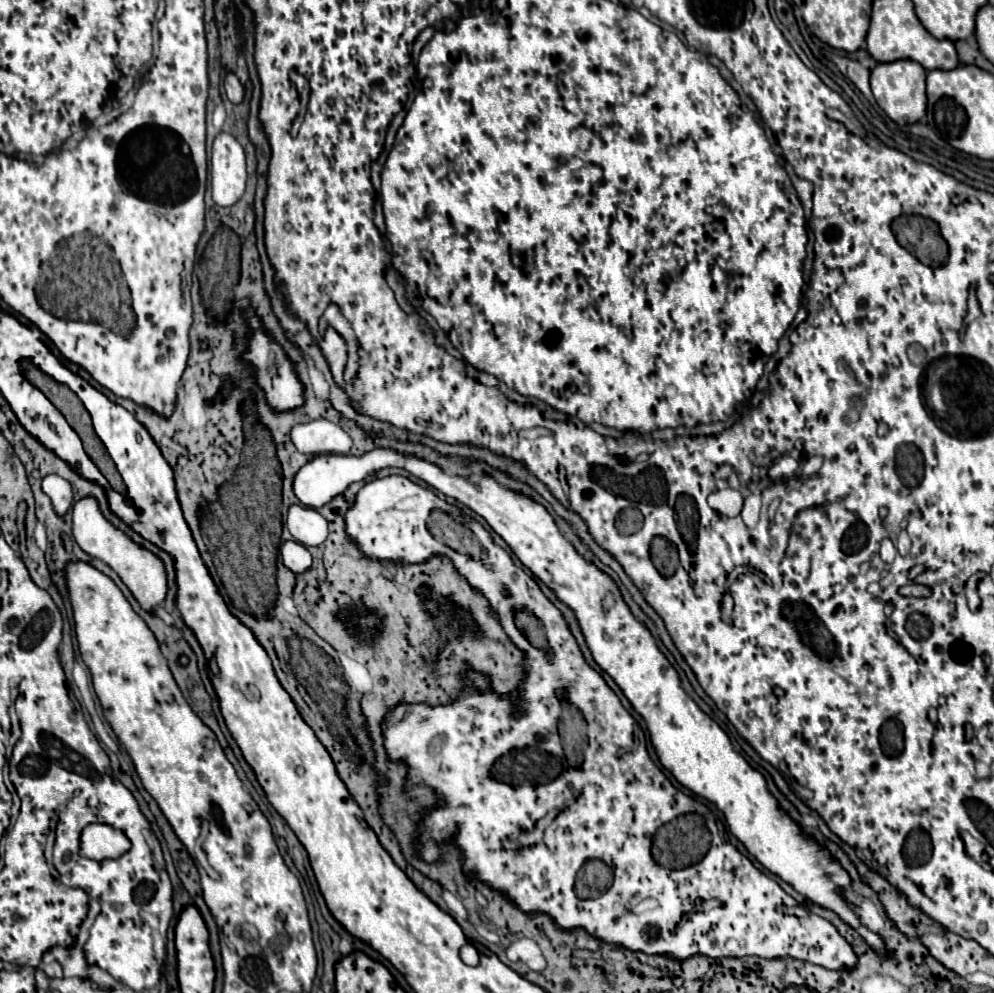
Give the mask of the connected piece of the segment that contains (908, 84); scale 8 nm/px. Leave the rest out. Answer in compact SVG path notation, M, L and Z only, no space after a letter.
M898 60L888 64L878 64L870 76L872 92L878 106L900 126L916 124L926 112L926 70L912 60Z

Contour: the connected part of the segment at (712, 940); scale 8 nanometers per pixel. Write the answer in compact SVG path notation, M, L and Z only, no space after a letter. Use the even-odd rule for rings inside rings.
M394 474L394 476L386 476L386 478L374 478L374 480L366 482L366 484L360 488L354 506L346 512L346 530L348 530L348 536L350 536L354 542L358 542L360 548L362 548L362 552L364 552L366 556L370 556L370 558L392 560L392 562L404 562L404 564L422 562L422 560L426 560L426 558L432 556L432 554L444 554L444 556L452 558L456 570L468 580L468 584L470 584L472 588L480 590L480 592L490 600L492 608L498 612L500 622L502 622L504 630L508 632L508 636L512 638L512 642L528 654L528 656L526 656L528 678L526 678L526 682L524 682L524 694L522 694L522 700L524 700L524 702L522 702L522 708L526 710L526 714L520 716L520 718L512 718L512 710L516 710L516 706L512 706L510 700L498 698L498 696L488 696L488 692L492 692L492 690L488 688L488 680L486 680L484 676L476 674L476 672L470 672L472 686L468 686L468 688L462 692L462 696L460 696L454 704L434 706L434 708L430 708L430 706L426 706L426 704L418 704L418 706L400 704L400 706L396 708L396 712L392 714L392 722L390 722L390 724L386 726L386 730L384 730L384 736L386 736L386 742L384 742L384 744L386 744L388 756L394 758L394 760L402 760L402 762L408 764L408 768L410 768L410 770L408 770L408 782L410 782L410 784L426 784L426 786L432 786L432 788L438 792L438 796L444 800L444 806L442 806L442 808L432 808L432 810L426 810L426 814L424 814L422 838L420 838L420 848L418 848L420 856L422 856L426 862L438 860L438 858L440 858L438 844L440 844L440 842L448 842L448 840L454 836L456 844L464 850L464 856L466 856L466 860L464 860L464 872L466 872L466 874L468 874L468 872L476 872L476 876L478 876L482 882L486 882L486 884L490 884L492 888L496 888L496 890L504 892L506 896L510 896L524 912L528 912L528 914L530 914L530 912L546 912L546 914L550 914L550 916L552 916L562 928L566 928L566 930L580 926L580 928L584 928L588 934L596 934L596 932L598 932L598 938L604 940L604 942L620 944L620 946L630 948L630 950L636 950L636 952L668 954L668 956L674 956L676 960L686 960L686 958L692 956L692 954L704 954L704 956L710 956L710 958L720 958L720 956L736 956L736 958L742 958L742 956L784 958L784 956L792 956L792 958L798 958L798 960L806 960L806 962L824 966L824 968L828 968L828 970L852 970L852 968L856 968L858 958L856 958L852 946L838 934L838 930L836 930L828 920L824 920L824 918L812 914L810 910L802 908L802 906L800 906L792 896L788 896L772 878L768 878L768 876L762 874L758 868L754 868L754 864L752 864L746 856L742 856L742 854L730 844L730 840L728 840L728 836L726 836L726 830L724 830L722 822L720 822L716 816L712 816L712 820L708 820L708 826L712 826L714 846L710 846L710 852L706 852L704 860L700 860L700 862L696 862L696 864L692 864L692 866L686 866L686 868L682 868L682 870L670 870L670 868L664 868L664 866L660 866L658 862L654 862L654 858L652 858L652 836L656 834L656 830L658 830L662 824L666 824L666 822L674 820L676 816L680 816L682 812L694 812L694 810L698 810L700 804L698 804L692 796L688 796L688 794L684 794L684 792L680 792L678 788L672 786L672 782L664 776L664 772L662 772L662 770L652 762L652 758L648 756L646 744L636 744L636 738L634 738L634 722L636 722L636 720L634 720L630 712L622 706L620 698L618 698L618 696L614 694L614 690L606 684L606 680L584 660L584 656L582 656L582 652L580 652L580 648L578 648L578 644L576 644L576 640L574 640L574 636L572 636L572 632L569 630L568 623L562 613L540 590L536 580L526 574L522 568L518 568L518 566L514 564L510 554L506 552L504 548L496 546L496 544L492 542L490 532L486 532L486 530L482 528L482 525L475 520L472 520L471 530L475 536L478 536L478 540L480 540L480 544L482 544L482 548L484 548L484 552L486 552L486 556L484 556L482 560L474 560L474 558L470 558L470 556L466 556L466 554L460 554L460 552L456 552L456 550L452 550L452 548L448 548L448 546L436 542L434 536L432 536L432 534L428 532L428 528L426 528L428 515L436 509L440 509L444 512L454 512L454 510L456 510L454 506L450 506L450 504L446 504L444 500L440 500L432 490L422 488L422 486L414 484L412 480L408 480L408 478L404 478L404 476ZM513 608L515 610L528 610L541 621L546 635L549 635L550 650L553 650L553 647L555 647L555 656L548 658L544 650L534 648L534 646L528 642L528 638L526 638L526 636L518 630L518 626L514 624L514 616L510 616L510 609ZM563 688L567 690L569 701L562 701L556 694L558 690L562 690ZM567 702L576 706L576 708L584 714L584 720L586 720L586 724L588 724L588 756L586 756L582 768L578 768L578 770L572 770L572 768L566 764L564 750L562 750L562 746L560 746L558 722L560 710ZM548 812L554 812L556 816L554 816L554 820L550 822L550 826L546 828L544 840L542 840L540 844L534 844L534 846L528 846L528 848L520 848L520 850L514 850L514 852L512 852L512 850L506 850L506 848L502 846L502 838L508 838L510 834L520 834L522 830L532 830L532 828L536 826L536 822L538 822L542 816L546 816ZM590 858L604 860L604 862L614 870L615 880L612 886L610 886L604 894L600 894L598 898L582 900L582 898L578 898L576 892L574 892L574 878L576 878L576 872L580 870L580 866L582 866L586 860L590 860Z

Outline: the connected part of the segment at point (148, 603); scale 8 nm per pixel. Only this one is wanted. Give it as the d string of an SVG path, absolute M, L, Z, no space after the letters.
M94 496L80 498L72 506L72 534L78 542L78 546L86 554L106 562L122 578L122 582L130 588L130 592L134 594L134 598L146 612L150 612L150 614L158 612L158 608L164 604L164 596L168 592L168 578L166 578L164 562L154 552L142 548L140 544L130 540L120 528L116 528L112 522L108 522L102 516L100 504Z

